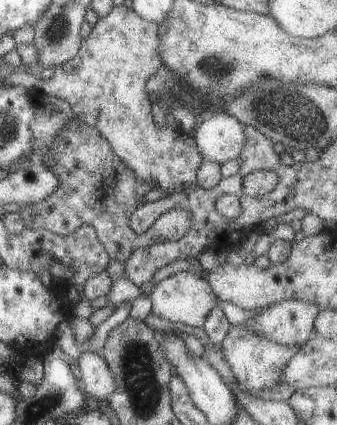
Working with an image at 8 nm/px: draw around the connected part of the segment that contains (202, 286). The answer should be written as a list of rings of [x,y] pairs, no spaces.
[[[180,271],[158,281],[148,295],[152,305],[151,316],[166,319],[170,322],[181,322],[191,327],[205,324],[205,317],[219,305],[219,299],[211,291],[210,285],[202,278],[187,271]]]

